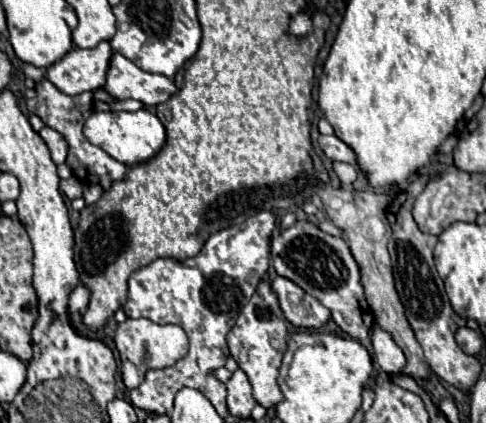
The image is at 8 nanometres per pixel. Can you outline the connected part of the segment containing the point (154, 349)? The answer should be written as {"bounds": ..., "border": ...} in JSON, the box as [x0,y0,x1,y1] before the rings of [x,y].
{"bounds":[114,319,188,389],"border":[[[126,319],[118,325],[114,335],[116,349],[120,353],[120,371],[122,381],[128,389],[134,389],[142,383],[148,369],[164,369],[182,359],[188,351],[188,337],[178,325],[158,325],[150,319]]]}

